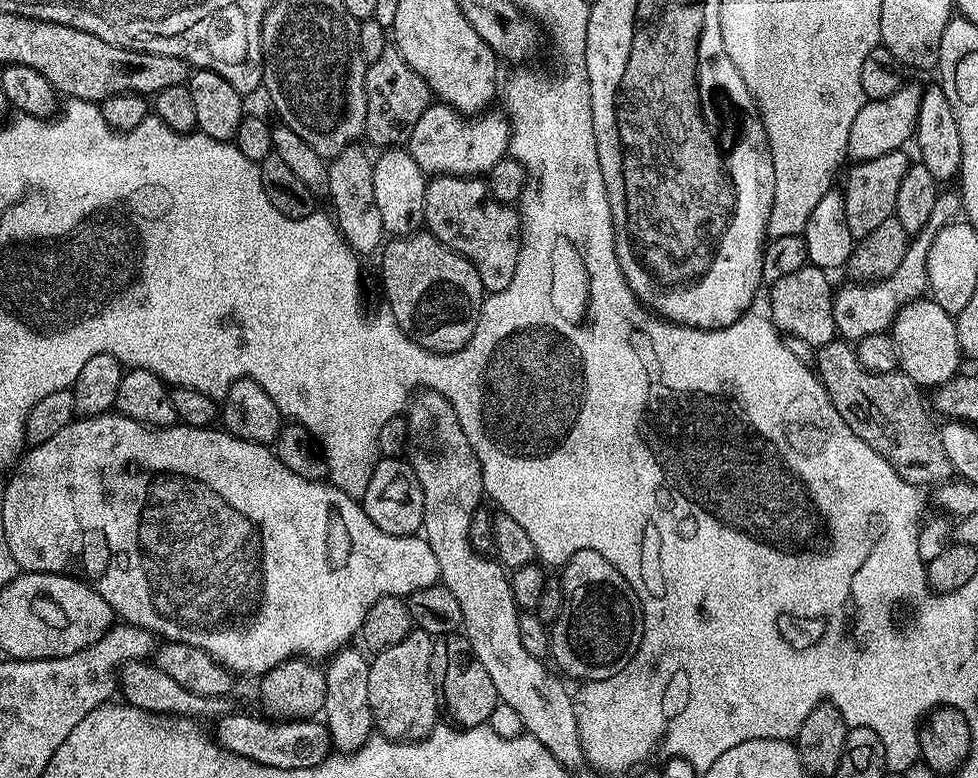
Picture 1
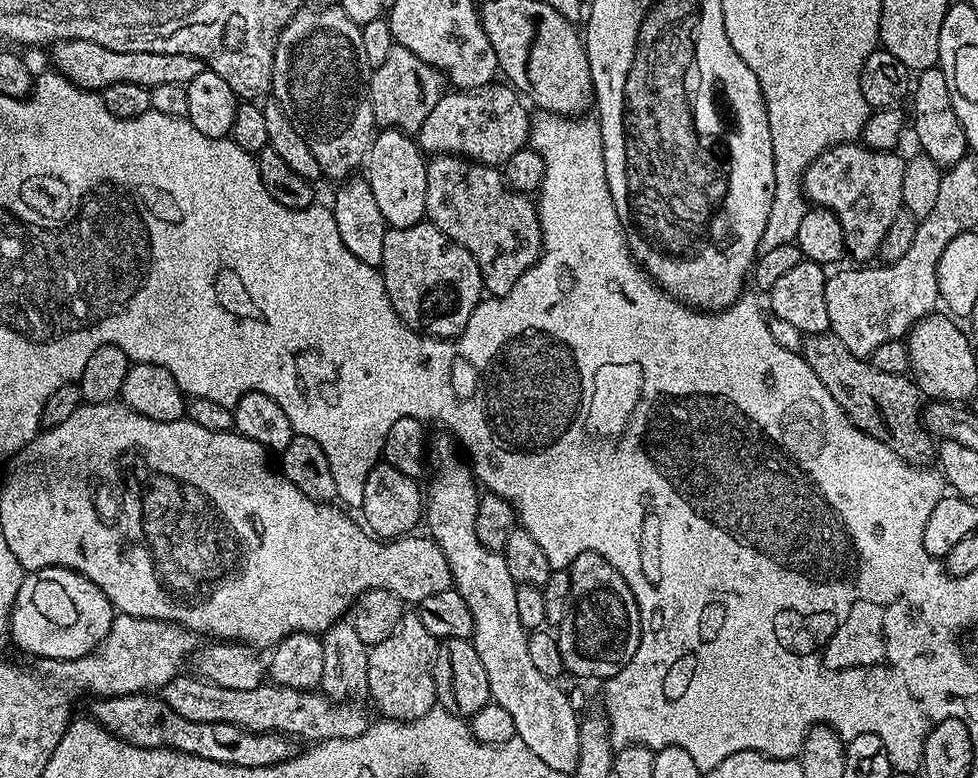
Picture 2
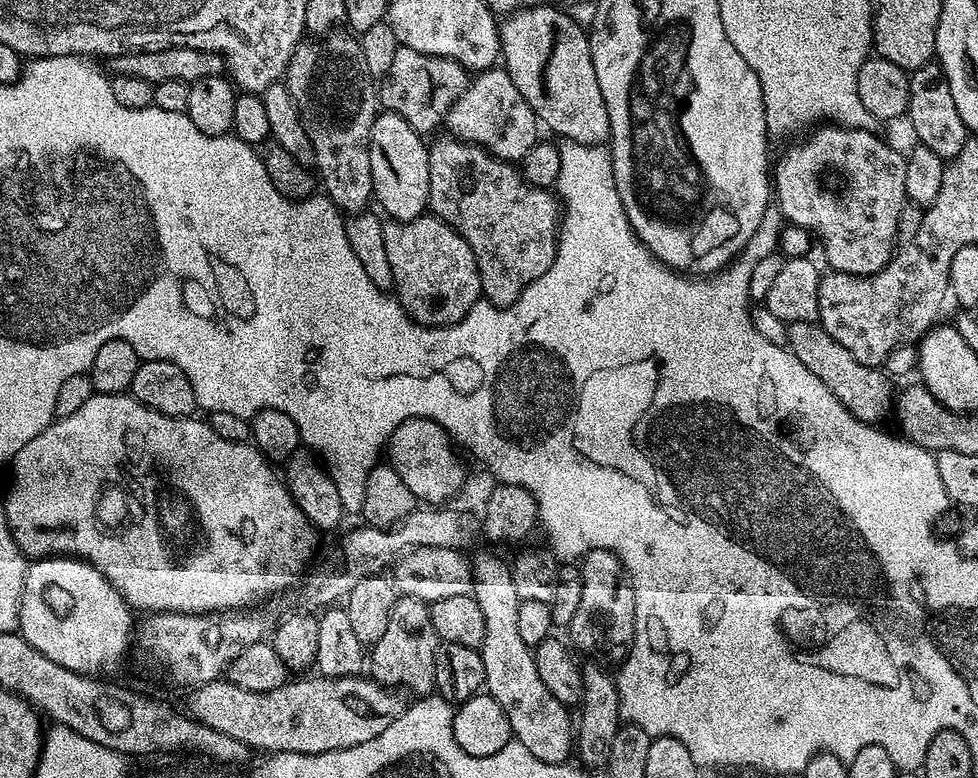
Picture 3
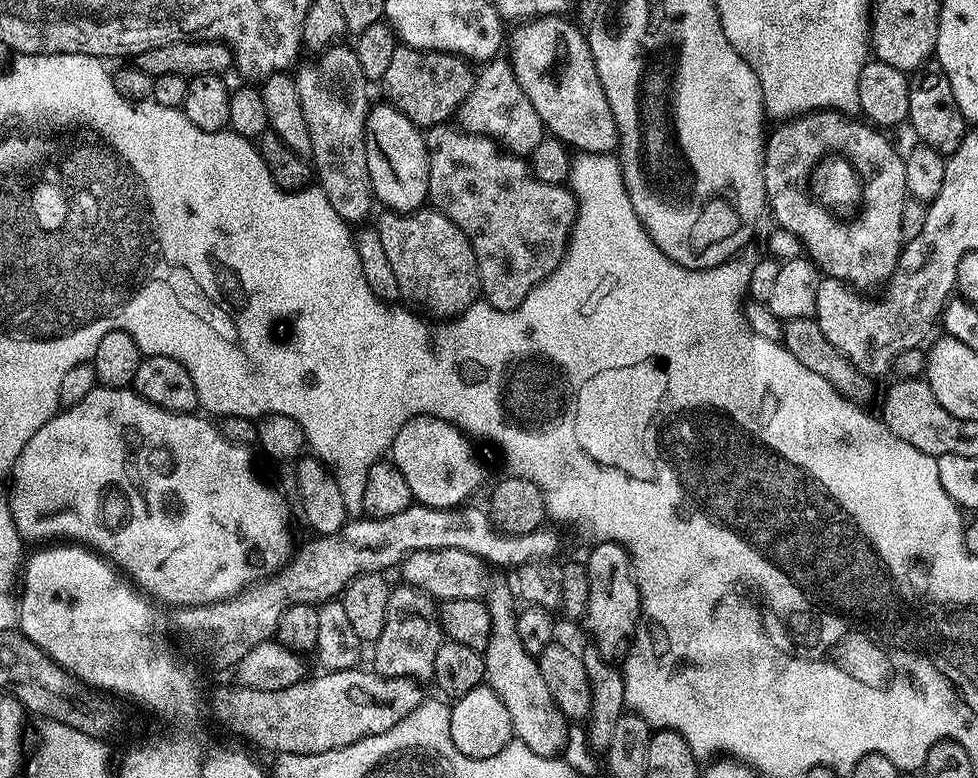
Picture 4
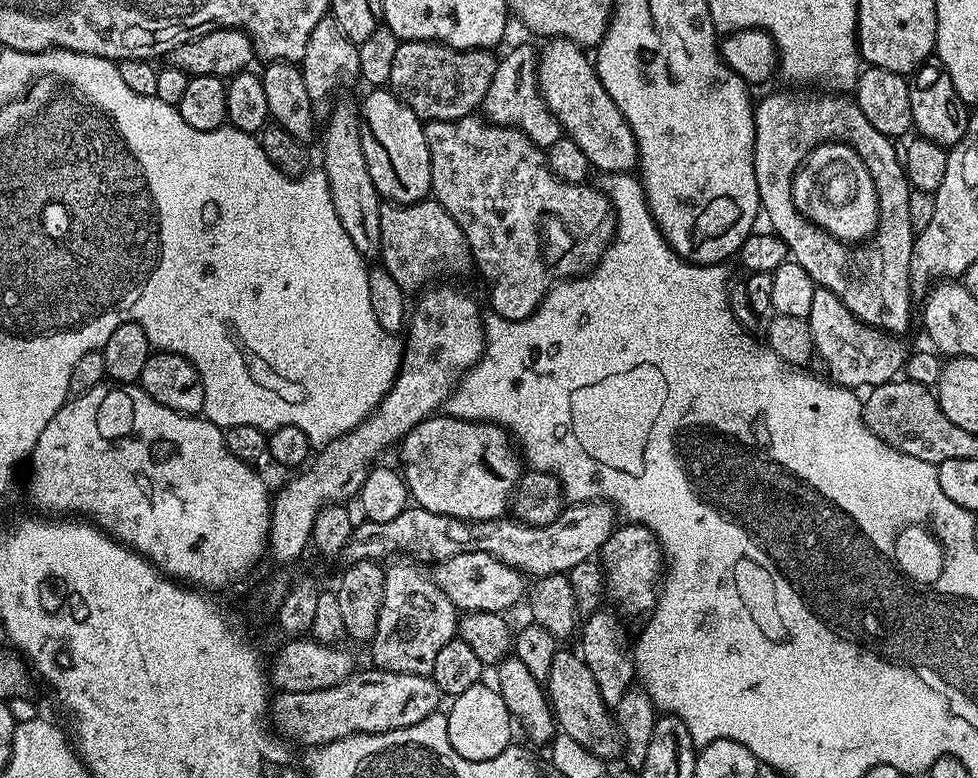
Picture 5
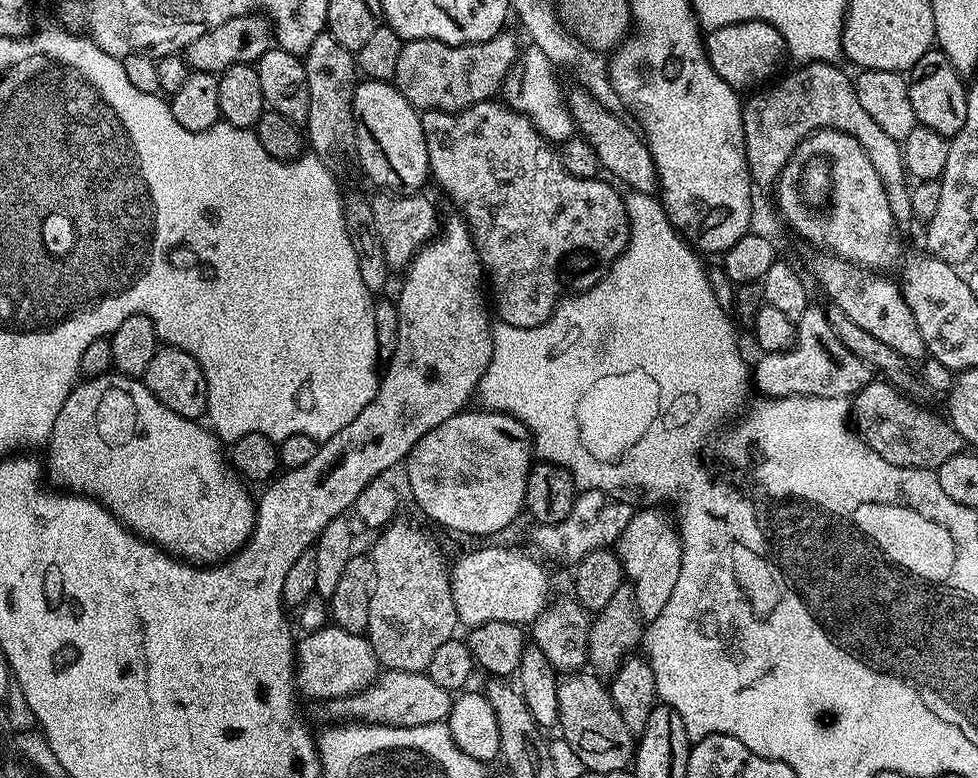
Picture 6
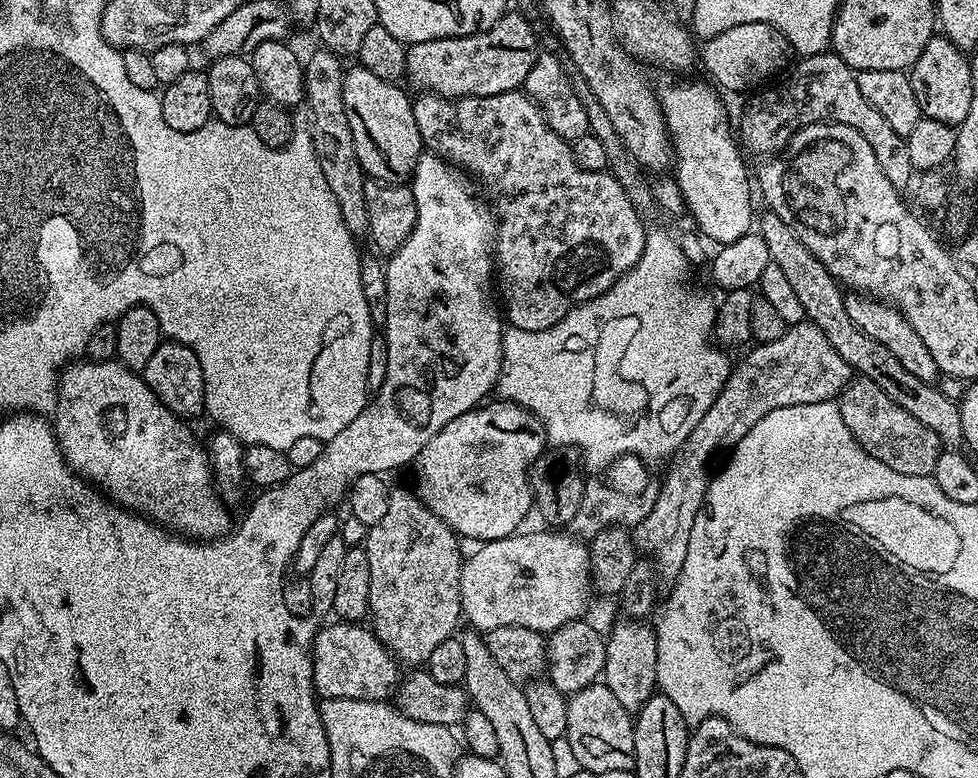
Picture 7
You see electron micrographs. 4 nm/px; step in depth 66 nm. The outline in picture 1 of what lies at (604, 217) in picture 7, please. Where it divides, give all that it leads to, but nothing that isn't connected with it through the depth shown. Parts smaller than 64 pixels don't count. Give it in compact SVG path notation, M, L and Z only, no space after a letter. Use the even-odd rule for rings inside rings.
M434 176L426 186L424 228L438 242L462 254L478 270L485 293L506 290L518 266L522 243L519 211L511 204L503 204L488 192L487 183L475 176Z

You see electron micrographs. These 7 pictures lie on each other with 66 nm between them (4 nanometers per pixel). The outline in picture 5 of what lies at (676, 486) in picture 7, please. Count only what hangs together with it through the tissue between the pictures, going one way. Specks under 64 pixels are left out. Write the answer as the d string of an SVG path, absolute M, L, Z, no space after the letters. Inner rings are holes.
M816 287L814 306L810 306L810 314L806 319L812 331L815 355L818 360L820 356L831 383L853 390L864 387L873 389L901 375L904 361L910 355L910 348L900 341L903 339L899 335L886 333L881 328L869 328L863 324L830 290ZM621 523L612 529L610 538L606 538L600 547L598 563L604 570L607 595L617 604L615 607L625 617L647 617L658 603L658 589L666 568L666 557L656 541L656 535L644 524Z

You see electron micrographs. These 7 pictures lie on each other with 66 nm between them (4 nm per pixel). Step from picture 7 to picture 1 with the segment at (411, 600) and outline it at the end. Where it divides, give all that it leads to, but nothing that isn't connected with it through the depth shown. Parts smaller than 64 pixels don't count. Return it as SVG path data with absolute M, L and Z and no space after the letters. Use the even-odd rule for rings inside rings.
M414 630L398 642L398 646L384 648L371 657L369 666L369 708L373 725L379 735L388 739L422 740L438 723L442 701L432 680L433 637Z

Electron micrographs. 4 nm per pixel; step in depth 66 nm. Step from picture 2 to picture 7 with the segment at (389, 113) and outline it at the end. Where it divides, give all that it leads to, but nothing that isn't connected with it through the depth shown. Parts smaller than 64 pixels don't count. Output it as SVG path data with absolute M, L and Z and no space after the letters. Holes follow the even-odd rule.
M505 11L500 20L494 22L494 26L490 26L485 32L475 32L469 36L438 38L407 45L407 83L412 83L420 92L433 92L448 100L457 100L463 96L489 96L490 94L506 94L517 91L534 66L538 47L536 48L536 32L528 25L527 18L512 11Z

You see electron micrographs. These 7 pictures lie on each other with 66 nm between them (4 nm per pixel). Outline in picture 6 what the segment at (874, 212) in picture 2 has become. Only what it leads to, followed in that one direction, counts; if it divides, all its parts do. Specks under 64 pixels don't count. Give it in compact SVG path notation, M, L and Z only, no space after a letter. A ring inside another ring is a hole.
M814 60L796 66L789 76L781 75L771 86L757 91L743 105L744 109L744 149L748 173L752 175L757 189L771 189L780 172L788 165L789 158L807 136L821 132L823 128L833 128L850 134L866 150L866 154L886 186L890 198L890 210L897 225L913 223L910 206L910 177L904 168L904 149L901 141L890 138L890 134L870 118L870 113L858 102L856 86L851 75L840 69L841 65L827 60ZM816 254L812 260L812 272L816 275L821 288L832 299L831 303L840 308L842 314L850 318L850 322L862 326L866 334L874 334L878 342L886 342L890 350L902 354L910 362L925 359L926 349L922 330L918 330L918 322L914 322L914 314L900 290L899 283L893 277L891 280L888 274L862 268L859 264L853 264L850 260L842 260L831 254Z

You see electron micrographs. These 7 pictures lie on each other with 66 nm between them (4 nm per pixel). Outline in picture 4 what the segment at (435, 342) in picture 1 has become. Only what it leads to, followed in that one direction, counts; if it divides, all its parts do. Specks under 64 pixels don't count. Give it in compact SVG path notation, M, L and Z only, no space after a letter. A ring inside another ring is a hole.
M425 206L415 212L384 210L381 213L374 232L379 236L382 247L386 250L387 261L394 270L401 301L409 300L410 303L417 304L418 307L425 308L436 316L448 316L444 318L455 318L471 304L477 303L481 295L478 262L474 258L474 250L466 234L462 234L462 230L458 230L458 226L450 222L450 218L446 218L431 206Z

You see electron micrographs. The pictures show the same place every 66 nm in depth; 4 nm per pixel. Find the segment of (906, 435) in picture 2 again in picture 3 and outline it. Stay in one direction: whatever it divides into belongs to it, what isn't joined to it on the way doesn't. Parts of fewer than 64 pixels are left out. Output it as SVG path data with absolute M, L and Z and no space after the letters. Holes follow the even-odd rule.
M794 322L788 325L788 347L789 352L810 370L810 374L815 374L820 381L838 398L854 418L858 418L867 424L879 425L880 420L889 419L890 413L894 408L894 388L892 392L893 381L880 368L867 368L850 354L844 346L839 344L822 327L819 322Z

